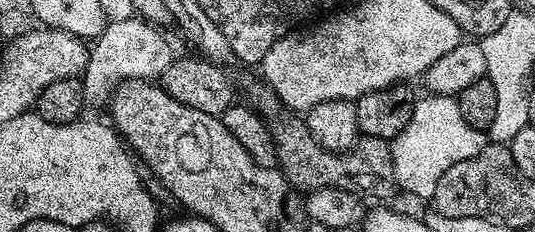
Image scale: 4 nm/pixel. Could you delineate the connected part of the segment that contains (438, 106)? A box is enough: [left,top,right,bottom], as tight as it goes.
[390,94,489,200]

